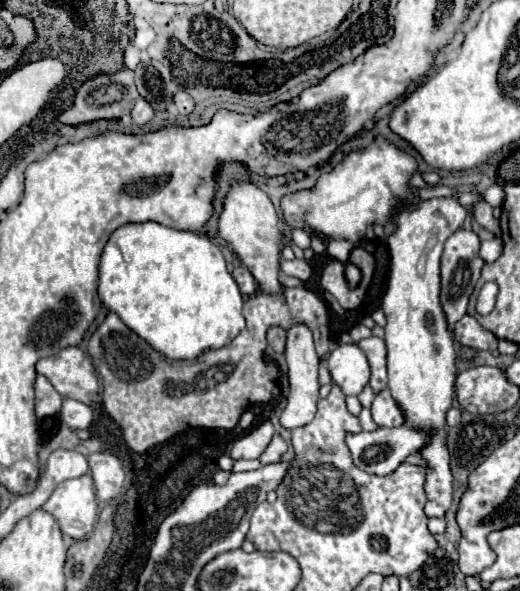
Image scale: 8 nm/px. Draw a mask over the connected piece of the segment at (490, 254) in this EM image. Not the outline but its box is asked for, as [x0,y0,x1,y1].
[480,238,502,262]

